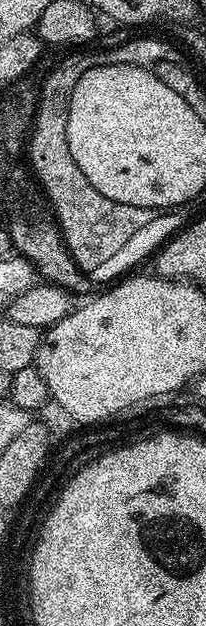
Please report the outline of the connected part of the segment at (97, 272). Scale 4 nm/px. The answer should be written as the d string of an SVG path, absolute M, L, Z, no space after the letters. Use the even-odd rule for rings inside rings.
M77 53L66 56L45 77L44 84L40 87L40 101L38 99L35 104L30 138L26 143L26 163L47 200L51 214L56 214L55 226L59 228L60 235L81 274L96 283L98 281L107 284L113 278L112 265L116 259L132 249L132 237L150 225L159 228L163 224L165 212L155 207L122 205L118 201L110 201L110 197L102 197L102 193L98 193L98 189L94 189L94 185L86 181L74 157L70 157L65 137L70 97L82 73L95 71L97 67L100 67L100 59L87 59L83 53Z

